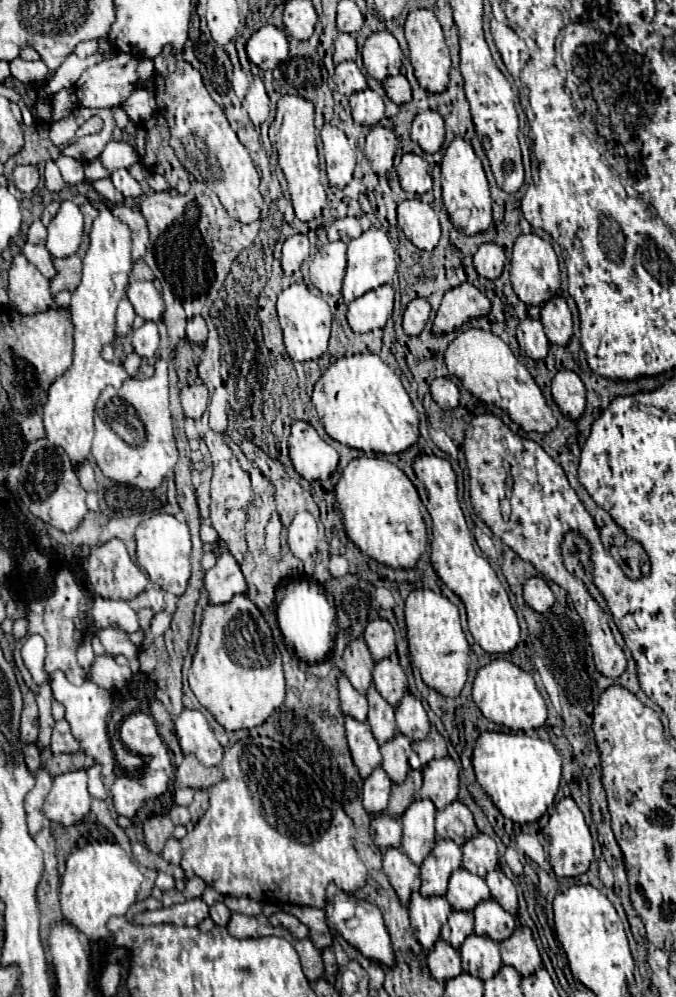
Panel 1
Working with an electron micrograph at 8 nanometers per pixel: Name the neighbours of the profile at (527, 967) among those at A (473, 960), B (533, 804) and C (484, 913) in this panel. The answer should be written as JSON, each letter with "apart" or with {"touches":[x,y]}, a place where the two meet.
{"A":{"touches":[500,954]},"B":"apart","C":{"touches":[510,936]}}

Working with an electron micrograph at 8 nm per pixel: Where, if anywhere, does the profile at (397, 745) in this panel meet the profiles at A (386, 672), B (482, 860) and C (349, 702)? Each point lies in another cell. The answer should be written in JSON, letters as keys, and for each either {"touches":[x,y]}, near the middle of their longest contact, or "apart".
{"A":"apart","B":"apart","C":"apart"}

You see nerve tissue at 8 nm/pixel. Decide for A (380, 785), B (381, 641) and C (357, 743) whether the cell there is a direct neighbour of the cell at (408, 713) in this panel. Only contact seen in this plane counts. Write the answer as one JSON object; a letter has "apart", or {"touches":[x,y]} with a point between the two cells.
{"A":"apart","B":"apart","C":"apart"}

